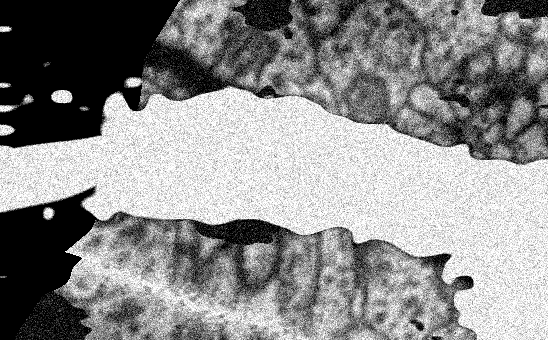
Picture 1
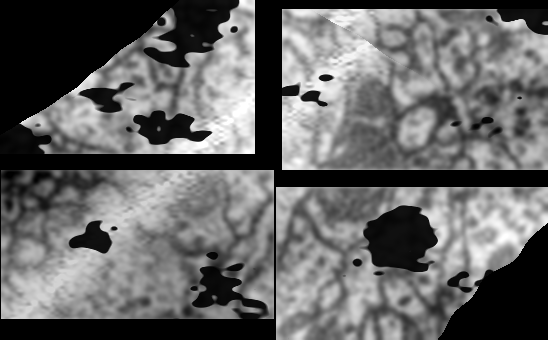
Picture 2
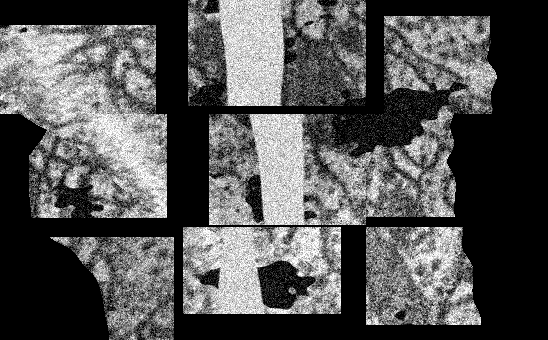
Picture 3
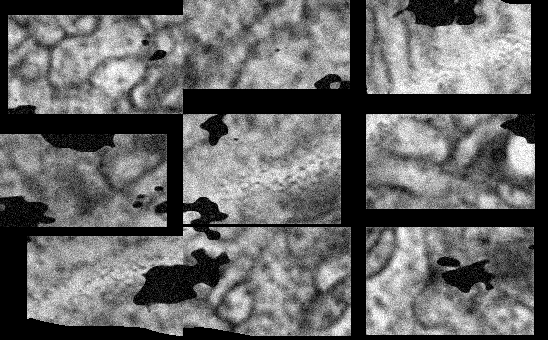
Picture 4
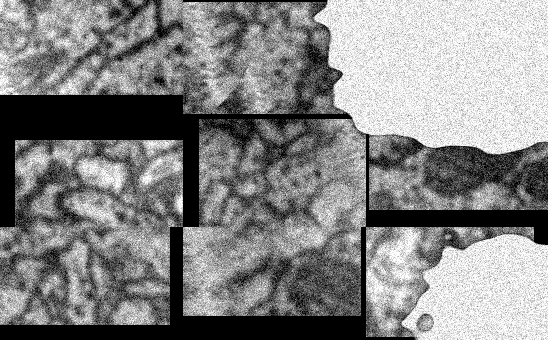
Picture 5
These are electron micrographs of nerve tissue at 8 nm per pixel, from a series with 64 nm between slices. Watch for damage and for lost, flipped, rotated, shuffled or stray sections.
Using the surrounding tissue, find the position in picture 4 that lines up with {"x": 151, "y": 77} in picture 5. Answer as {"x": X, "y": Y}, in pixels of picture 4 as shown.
{"x": 300, "y": 67}

